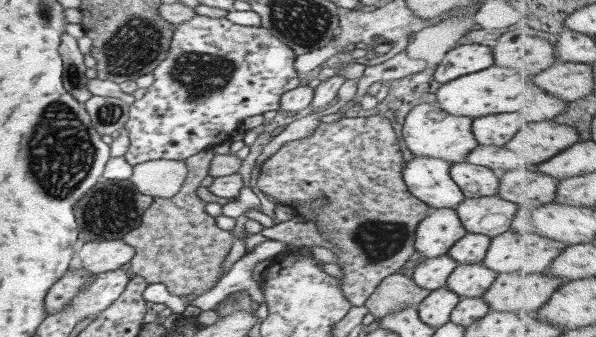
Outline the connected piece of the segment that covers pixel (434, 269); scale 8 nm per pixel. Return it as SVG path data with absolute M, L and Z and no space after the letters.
M447 253L426 258L414 266L411 278L417 286L432 291L445 287L447 277L457 265Z

